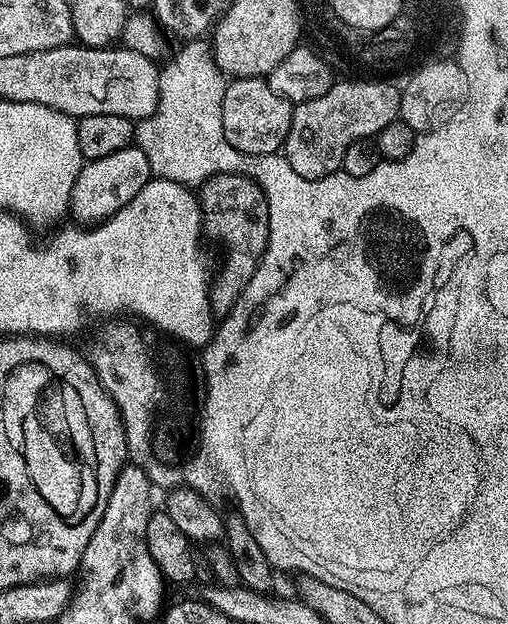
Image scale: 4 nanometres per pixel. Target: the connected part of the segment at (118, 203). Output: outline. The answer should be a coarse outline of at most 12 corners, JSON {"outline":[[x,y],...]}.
{"outline":[[134,144],[90,159],[74,180],[70,217],[98,224],[152,177]]}

